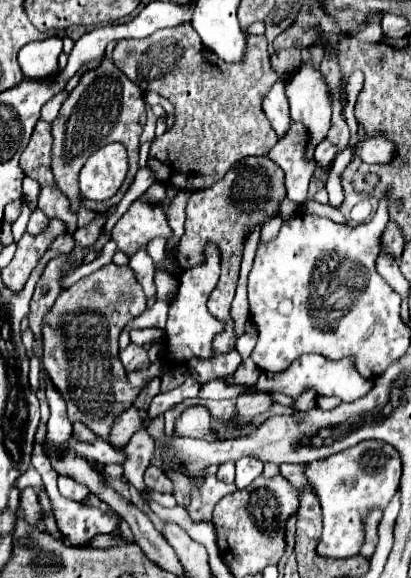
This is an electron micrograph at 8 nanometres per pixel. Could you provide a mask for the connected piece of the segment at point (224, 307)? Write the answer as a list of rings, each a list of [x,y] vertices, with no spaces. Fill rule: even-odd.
[[[248,156],[242,162],[232,164],[224,178],[220,178],[208,190],[192,192],[188,206],[186,206],[186,232],[180,240],[180,254],[188,258],[188,266],[200,266],[204,262],[204,248],[208,244],[216,244],[222,258],[222,274],[216,288],[210,292],[208,310],[214,318],[224,324],[224,330],[216,334],[212,352],[214,356],[228,354],[236,348],[236,334],[234,334],[234,318],[230,316],[230,306],[236,292],[238,270],[242,260],[242,250],[246,242],[246,234],[256,228],[264,226],[270,218],[280,212],[280,200],[286,196],[284,184],[284,170],[272,162],[268,156]]]

